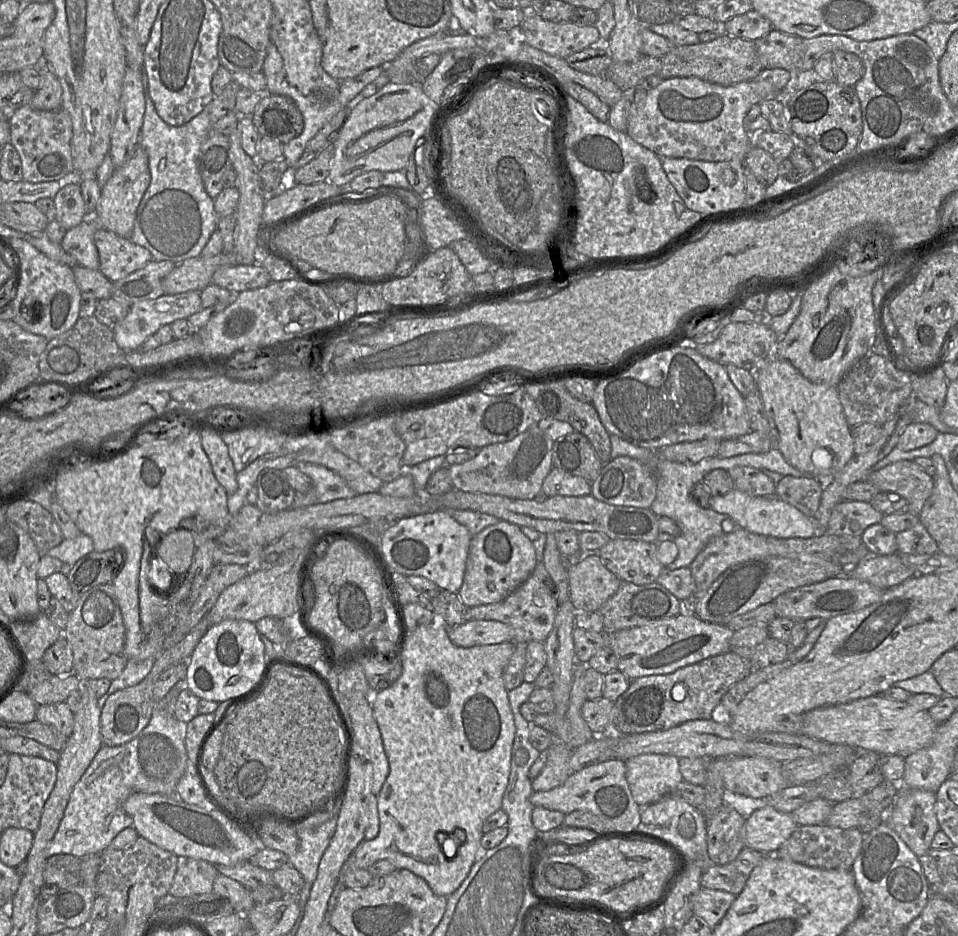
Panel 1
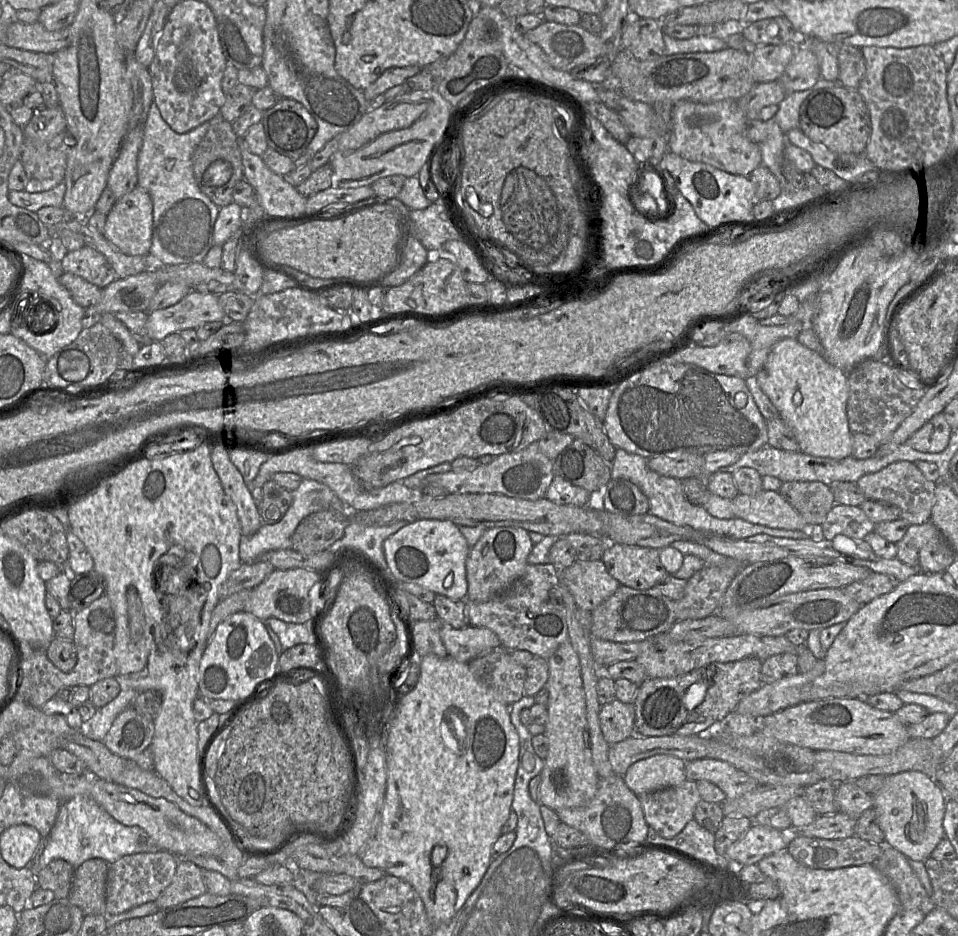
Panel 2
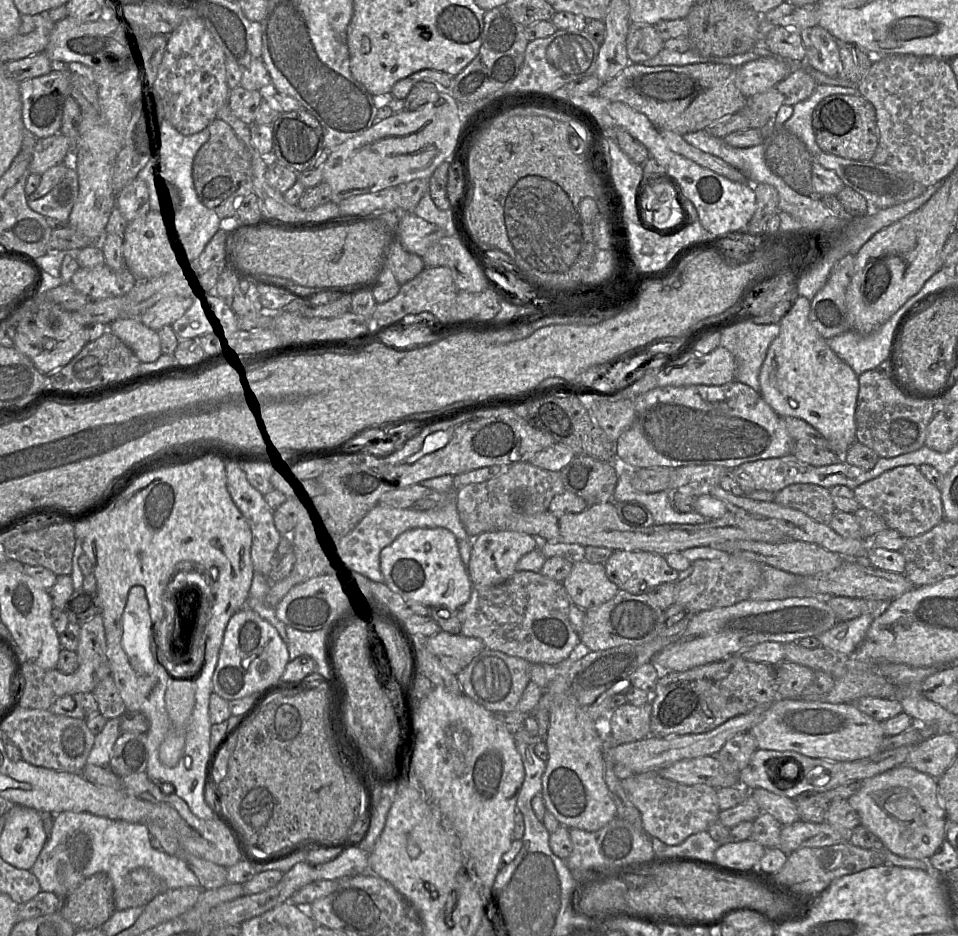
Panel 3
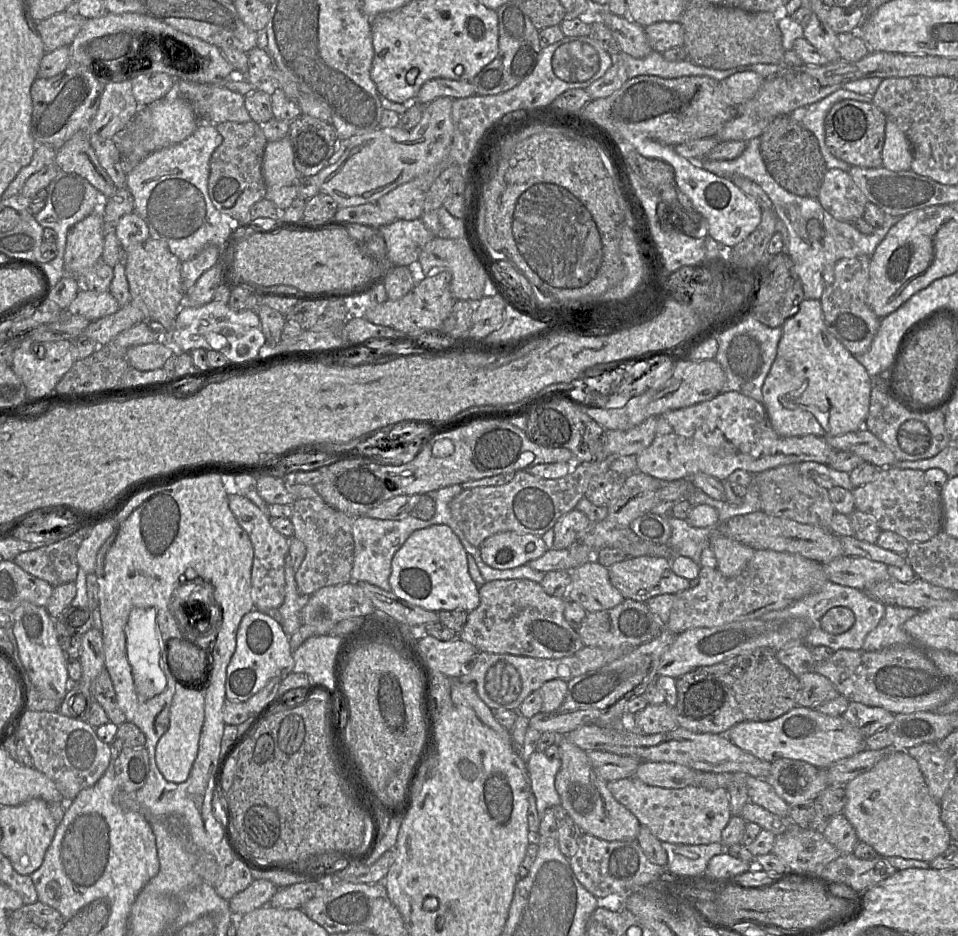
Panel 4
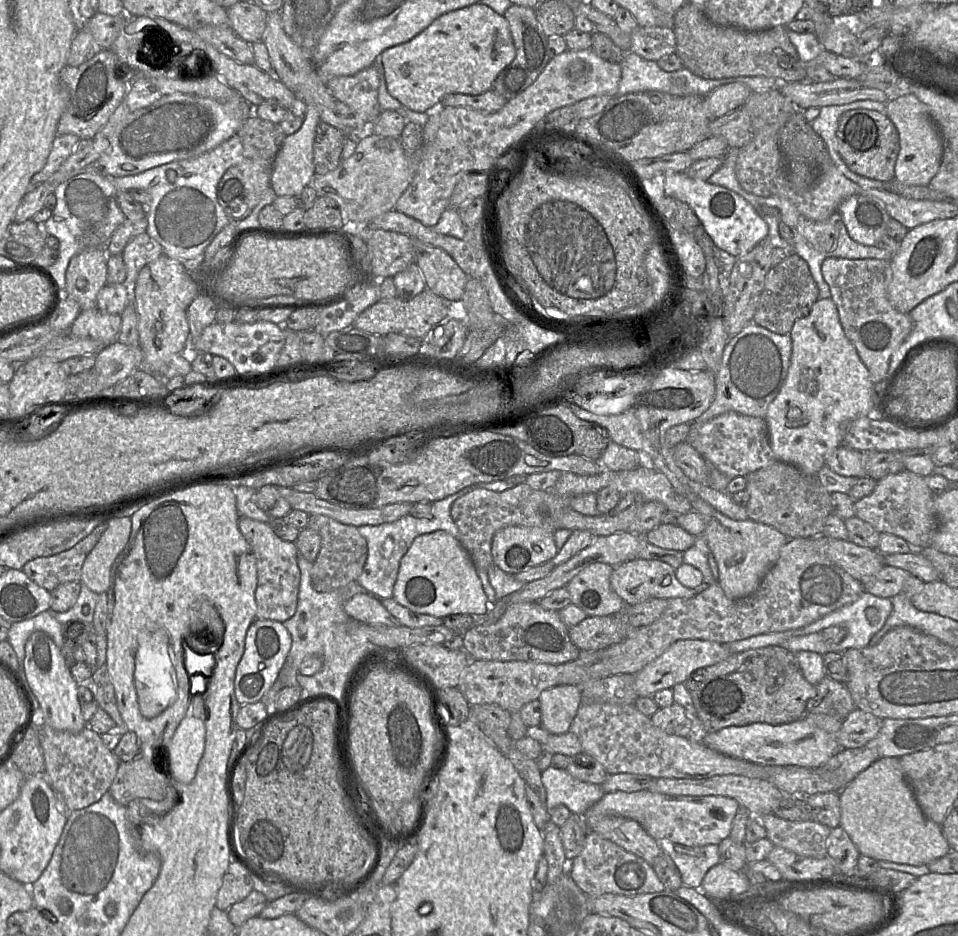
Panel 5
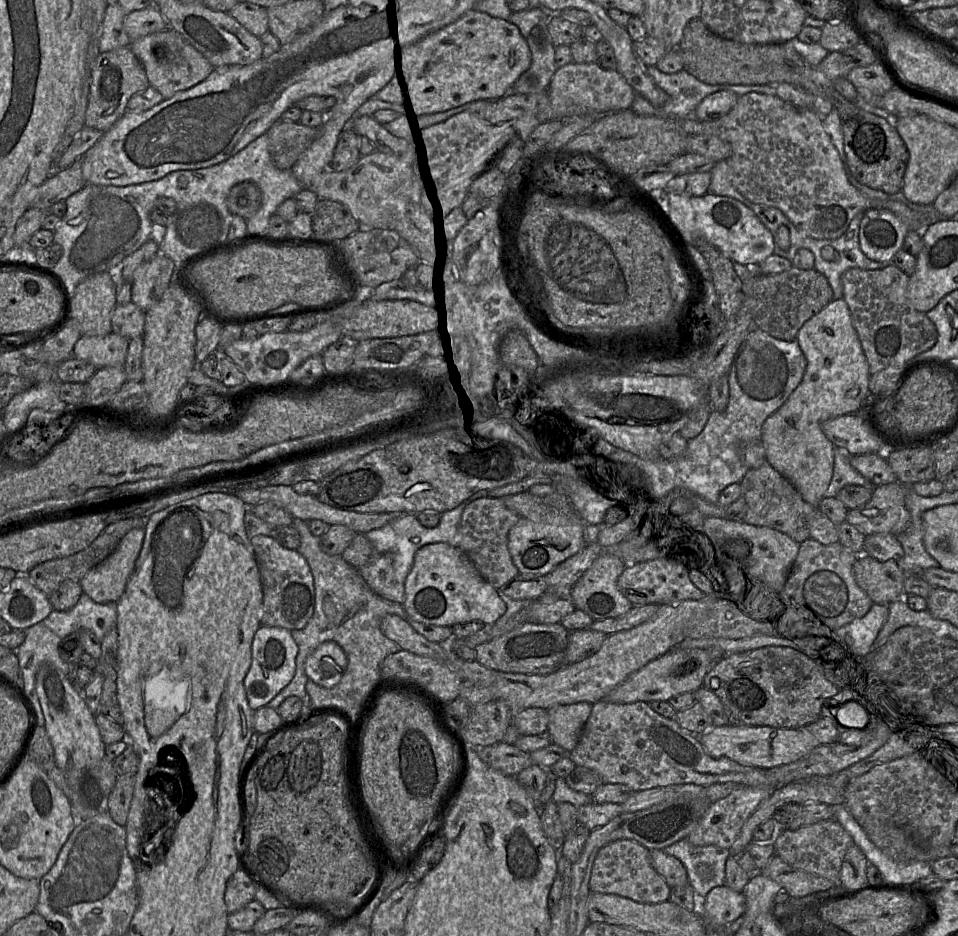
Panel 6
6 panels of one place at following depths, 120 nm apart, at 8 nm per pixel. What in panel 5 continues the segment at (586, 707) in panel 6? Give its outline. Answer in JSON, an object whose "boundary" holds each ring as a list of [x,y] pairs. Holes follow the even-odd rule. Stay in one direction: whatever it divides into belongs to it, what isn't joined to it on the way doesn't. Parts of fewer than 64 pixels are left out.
{"boundary":[[[562,684],[545,689],[539,696],[542,726],[552,735],[567,733],[581,705],[580,686]]]}

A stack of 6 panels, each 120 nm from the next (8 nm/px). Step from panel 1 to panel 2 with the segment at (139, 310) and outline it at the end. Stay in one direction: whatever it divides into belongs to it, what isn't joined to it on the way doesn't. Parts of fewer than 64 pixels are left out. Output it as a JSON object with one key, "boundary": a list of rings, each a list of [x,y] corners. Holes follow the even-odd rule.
{"boundary":[[[190,291],[178,303],[148,312],[146,328],[152,341],[161,341],[171,333],[196,329],[207,322],[226,322],[226,314],[218,302],[218,295]]]}

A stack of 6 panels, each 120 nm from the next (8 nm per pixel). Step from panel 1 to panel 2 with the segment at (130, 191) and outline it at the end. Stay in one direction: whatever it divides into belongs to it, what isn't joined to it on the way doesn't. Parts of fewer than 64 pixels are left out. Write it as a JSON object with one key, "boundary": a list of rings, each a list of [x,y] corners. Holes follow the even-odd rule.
{"boundary":[[[141,186],[116,200],[106,216],[103,235],[127,255],[148,256],[152,244],[153,207],[149,193]]]}

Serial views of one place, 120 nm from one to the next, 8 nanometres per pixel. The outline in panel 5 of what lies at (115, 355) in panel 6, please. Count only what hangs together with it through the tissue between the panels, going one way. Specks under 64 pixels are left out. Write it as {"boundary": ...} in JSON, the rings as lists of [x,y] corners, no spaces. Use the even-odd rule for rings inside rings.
{"boundary":[[[90,309],[81,310],[70,327],[69,333],[77,338],[92,339],[109,346],[118,340],[120,329],[120,315]]]}

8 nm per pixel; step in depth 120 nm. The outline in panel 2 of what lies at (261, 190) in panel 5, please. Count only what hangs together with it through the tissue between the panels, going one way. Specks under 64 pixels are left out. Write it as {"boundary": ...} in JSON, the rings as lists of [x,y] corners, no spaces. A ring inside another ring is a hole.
{"boundary":[[[220,114],[209,121],[209,129],[204,138],[197,145],[193,154],[193,172],[200,190],[219,208],[229,205],[234,201],[234,186],[244,179],[244,169],[239,147],[239,137],[233,131],[232,123],[226,121]]]}

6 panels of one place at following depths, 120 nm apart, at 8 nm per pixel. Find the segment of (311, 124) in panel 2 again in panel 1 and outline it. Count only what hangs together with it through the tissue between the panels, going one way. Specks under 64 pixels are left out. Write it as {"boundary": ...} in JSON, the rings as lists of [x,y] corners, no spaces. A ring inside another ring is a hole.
{"boundary":[[[266,92],[251,116],[261,136],[286,144],[304,129],[303,116],[296,103],[288,96]]]}

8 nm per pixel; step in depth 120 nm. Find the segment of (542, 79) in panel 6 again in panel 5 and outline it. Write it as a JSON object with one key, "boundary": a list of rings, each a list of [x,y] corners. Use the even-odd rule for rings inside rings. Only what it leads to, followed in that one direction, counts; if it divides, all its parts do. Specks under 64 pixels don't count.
{"boundary":[[[512,4],[503,16],[509,23],[516,55],[511,64],[497,76],[491,90],[507,99],[511,99],[535,82],[551,57],[547,43],[548,37],[537,21],[535,9]]]}

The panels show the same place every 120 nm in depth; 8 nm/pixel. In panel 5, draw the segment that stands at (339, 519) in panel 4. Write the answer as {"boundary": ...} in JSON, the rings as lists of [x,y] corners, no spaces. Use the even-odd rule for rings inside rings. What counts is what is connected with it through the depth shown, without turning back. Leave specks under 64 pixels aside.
{"boundary":[[[308,514],[308,527],[321,538],[321,546],[310,571],[311,584],[317,592],[329,592],[355,583],[367,559],[367,542],[357,527],[342,524],[324,515]]]}

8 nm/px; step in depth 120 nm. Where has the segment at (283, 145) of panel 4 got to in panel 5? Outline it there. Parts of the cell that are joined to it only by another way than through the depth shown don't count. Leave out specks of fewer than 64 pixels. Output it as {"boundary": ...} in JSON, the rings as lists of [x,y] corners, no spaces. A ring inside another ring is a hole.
{"boundary":[[[308,106],[300,129],[294,134],[285,137],[273,162],[270,177],[270,187],[277,196],[296,197],[306,186],[310,185],[315,175],[313,144],[316,129],[320,122],[321,119],[317,109],[314,106]]]}

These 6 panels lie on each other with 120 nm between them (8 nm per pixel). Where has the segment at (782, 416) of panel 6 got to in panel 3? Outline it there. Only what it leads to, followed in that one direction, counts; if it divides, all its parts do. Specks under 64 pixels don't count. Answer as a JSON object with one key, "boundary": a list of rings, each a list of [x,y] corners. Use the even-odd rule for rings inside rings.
{"boundary":[[[799,296],[779,322],[780,333],[771,342],[760,369],[760,394],[779,416],[798,417],[812,425],[842,457],[856,441],[859,379],[811,324],[810,307],[811,301]]]}

